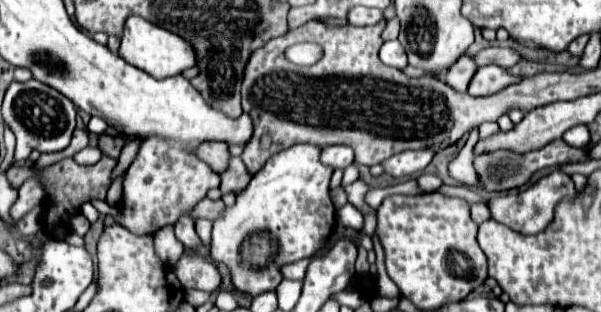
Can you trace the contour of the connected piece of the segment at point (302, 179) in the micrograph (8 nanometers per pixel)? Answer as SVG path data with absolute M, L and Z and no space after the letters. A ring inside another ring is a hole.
M311 143L293 145L291 149L283 149L273 155L259 173L255 173L245 189L237 193L237 201L233 207L225 207L225 211L213 221L211 231L211 257L215 263L223 263L229 269L231 283L249 291L251 295L261 295L263 291L275 291L283 281L281 267L295 263L303 257L313 257L325 243L325 239L335 229L337 211L329 195L329 181L333 175L333 167L327 167L319 161L321 147ZM255 231L271 231L279 239L279 255L269 263L263 271L255 271L241 263L239 251L241 243Z

